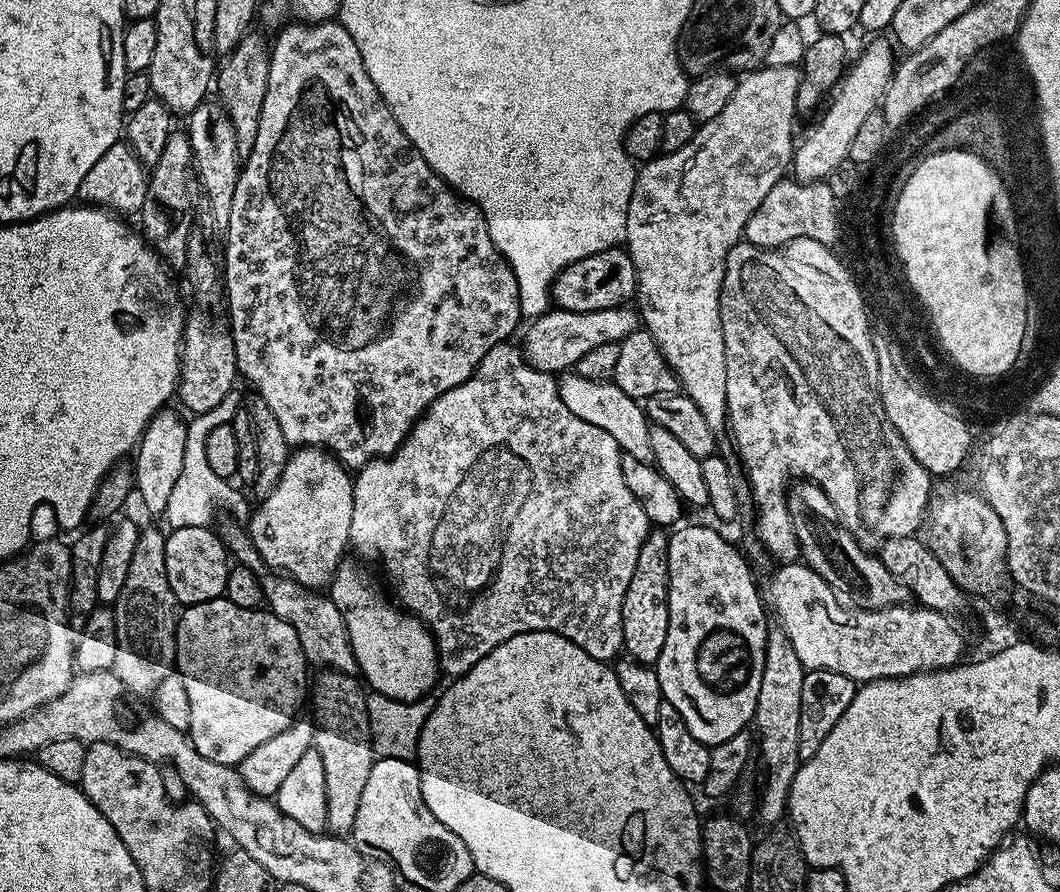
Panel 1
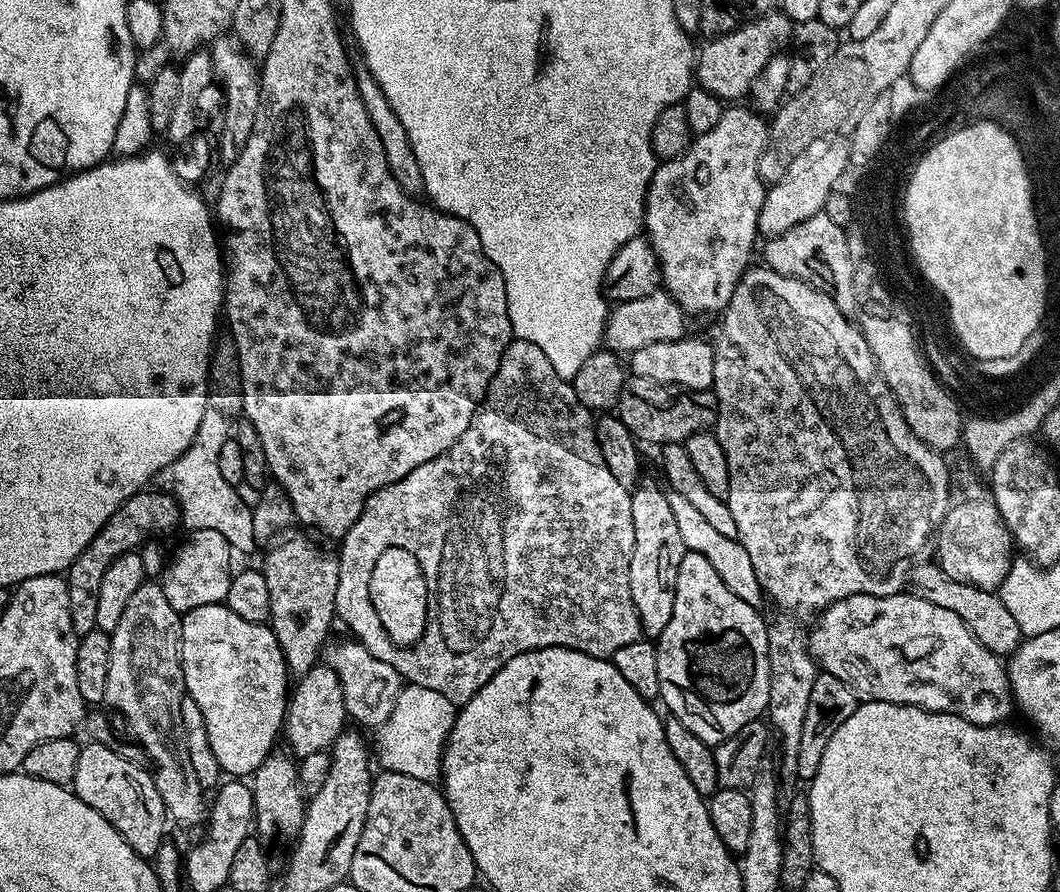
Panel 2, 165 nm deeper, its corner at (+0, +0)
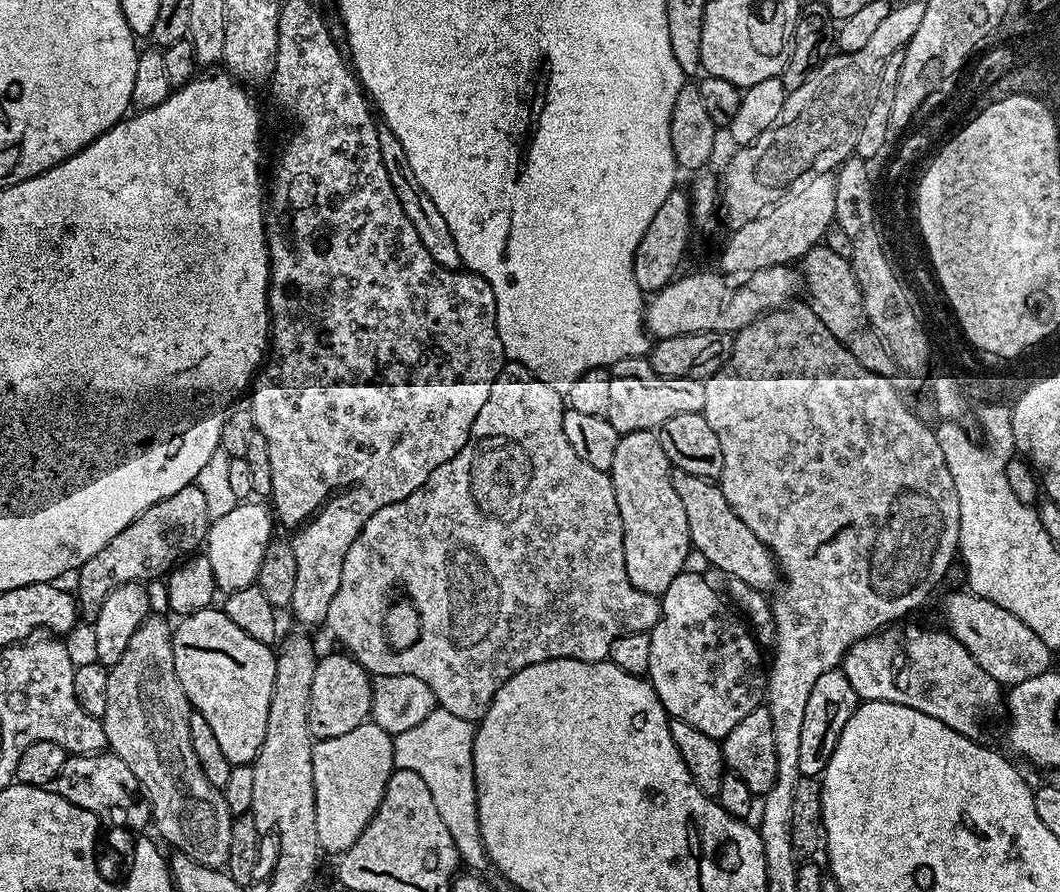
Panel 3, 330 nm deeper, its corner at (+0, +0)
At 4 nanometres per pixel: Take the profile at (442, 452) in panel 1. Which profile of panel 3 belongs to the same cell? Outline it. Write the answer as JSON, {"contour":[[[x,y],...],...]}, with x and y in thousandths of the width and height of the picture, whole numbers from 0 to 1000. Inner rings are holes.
{"contour":[[[480,416],[473,419],[466,428],[462,437],[462,446],[458,446],[458,455],[451,460],[451,469],[447,469],[447,478],[443,482],[443,491],[425,518],[413,522],[406,536],[391,554],[387,554],[381,561],[372,563],[368,567],[360,567],[357,576],[342,590],[338,603],[326,617],[326,630],[323,630],[323,652],[319,652],[319,666],[311,675],[311,684],[308,684],[306,700],[313,707],[313,713],[318,717],[320,725],[327,734],[332,735],[349,756],[353,752],[353,731],[362,731],[362,689],[368,680],[371,672],[370,663],[377,658],[380,666],[390,680],[392,682],[395,692],[400,692],[401,709],[404,709],[404,763],[402,769],[409,774],[409,783],[414,793],[425,796],[425,800],[432,800],[432,805],[451,809],[458,800],[462,791],[464,780],[470,778],[470,774],[489,751],[496,747],[504,747],[508,742],[516,740],[574,740],[575,720],[579,715],[587,715],[587,711],[602,711],[603,709],[614,710],[615,703],[623,692],[623,669],[614,668],[606,661],[602,661],[591,643],[591,626],[589,624],[589,600],[587,599],[587,581],[583,576],[583,563],[579,558],[579,545],[576,533],[568,527],[562,527],[556,519],[542,507],[538,500],[534,487],[531,484],[531,466],[534,459],[533,450],[524,439],[518,427],[508,424],[497,424],[491,426],[490,416]],[[480,420],[480,422],[479,422]],[[462,522],[468,522],[462,529]],[[496,561],[502,561],[502,565],[496,567]],[[430,587],[430,590],[428,590]],[[430,594],[430,596],[428,596]],[[411,603],[411,605],[406,605]],[[438,603],[438,612],[430,612],[432,605]],[[428,621],[428,623],[426,623]],[[402,630],[404,635],[394,635]],[[400,657],[404,657],[404,668],[400,668]],[[370,668],[370,669],[369,669]],[[367,672],[367,673],[366,673]]]}

